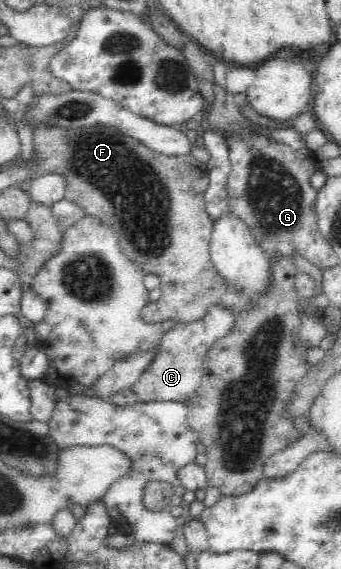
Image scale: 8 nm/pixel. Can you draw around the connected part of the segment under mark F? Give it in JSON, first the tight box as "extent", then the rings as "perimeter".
{"extent":[33,125,252,325],"perimeter":[[[36,125],[33,128],[33,133],[33,150],[35,151],[33,158],[35,158],[37,166],[39,166],[39,172],[61,174],[67,182],[65,198],[70,202],[76,203],[86,215],[100,218],[102,223],[107,225],[119,239],[119,246],[122,248],[122,253],[134,265],[140,267],[140,269],[145,272],[145,275],[151,274],[161,279],[161,285],[159,286],[162,291],[161,297],[157,301],[149,301],[141,310],[141,317],[144,322],[150,325],[162,323],[164,320],[173,320],[180,323],[194,322],[194,320],[200,320],[200,318],[206,314],[206,310],[208,310],[210,306],[214,306],[214,304],[223,304],[226,308],[233,310],[235,314],[236,312],[242,312],[242,310],[248,310],[248,306],[252,304],[250,297],[244,293],[240,293],[234,285],[226,283],[226,279],[222,278],[222,275],[218,273],[211,260],[209,245],[211,242],[213,221],[210,219],[210,215],[208,215],[208,210],[204,202],[204,190],[206,189],[206,184],[208,184],[208,173],[206,174],[204,168],[198,168],[194,161],[185,156],[166,156],[165,154],[160,154],[112,127],[94,126],[62,129]]]}

